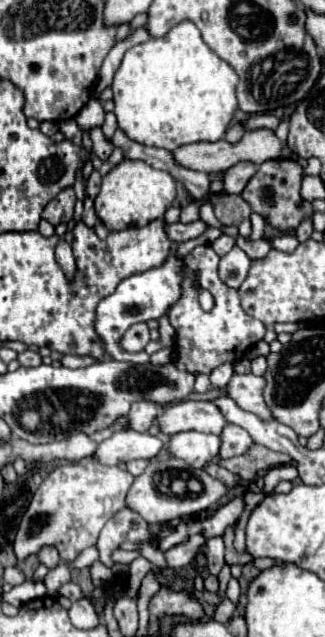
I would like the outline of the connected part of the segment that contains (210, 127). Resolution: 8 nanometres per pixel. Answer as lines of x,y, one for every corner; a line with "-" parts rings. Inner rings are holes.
189,20
161,38
149,38
125,52
113,80
113,104
119,128
139,144
175,150
193,142
217,142
237,110
235,70
221,60

